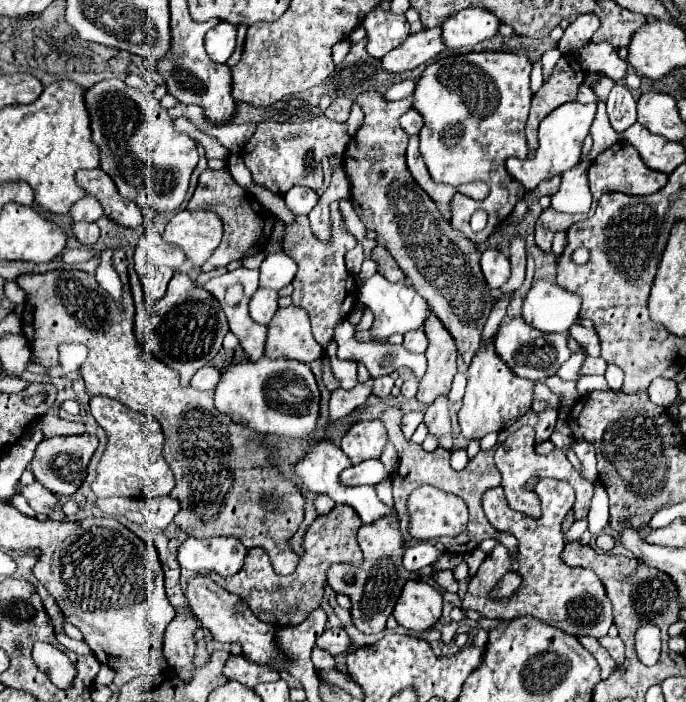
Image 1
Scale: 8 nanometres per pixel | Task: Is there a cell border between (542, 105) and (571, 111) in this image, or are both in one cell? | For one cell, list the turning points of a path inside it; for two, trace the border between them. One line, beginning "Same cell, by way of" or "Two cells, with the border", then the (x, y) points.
Two cells, with the border (532, 155), (539, 146), (538, 130), (542, 120), (550, 112), (558, 108), (558, 106), (562, 106), (566, 102), (576, 101)

